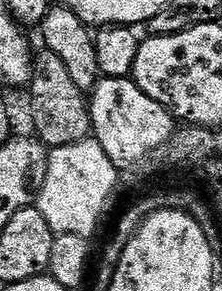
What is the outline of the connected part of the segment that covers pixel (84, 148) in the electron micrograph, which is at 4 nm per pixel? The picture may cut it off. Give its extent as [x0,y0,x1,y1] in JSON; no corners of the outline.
[36,138,118,239]

